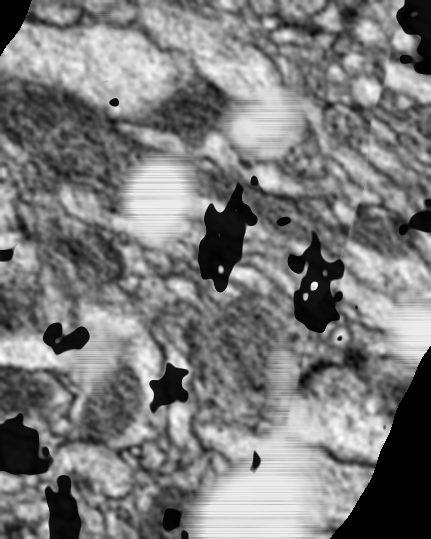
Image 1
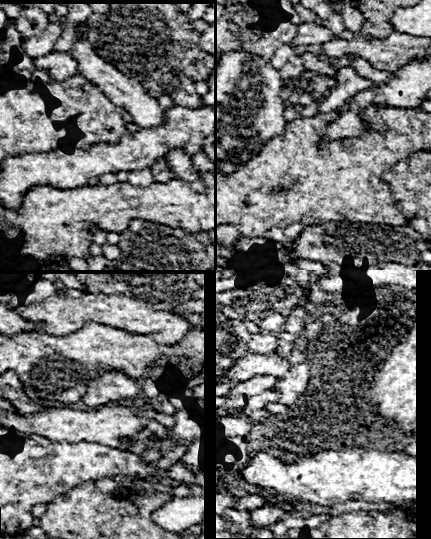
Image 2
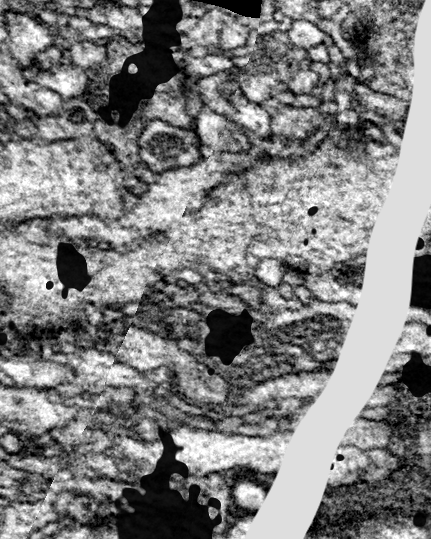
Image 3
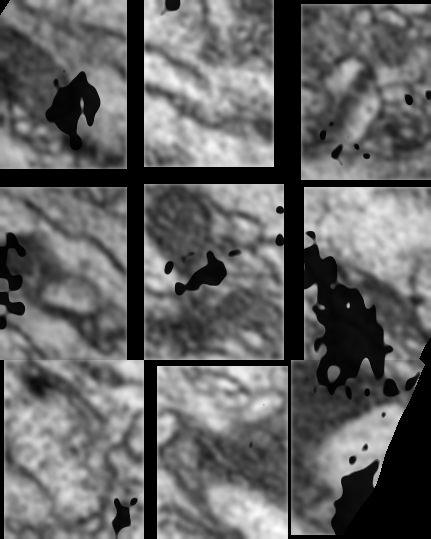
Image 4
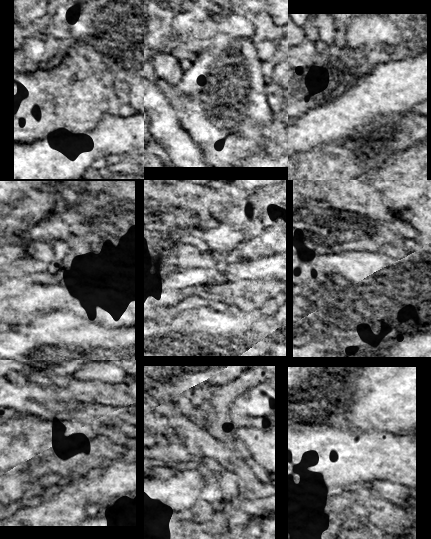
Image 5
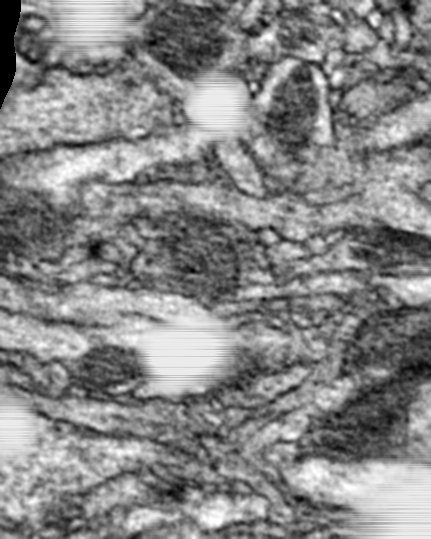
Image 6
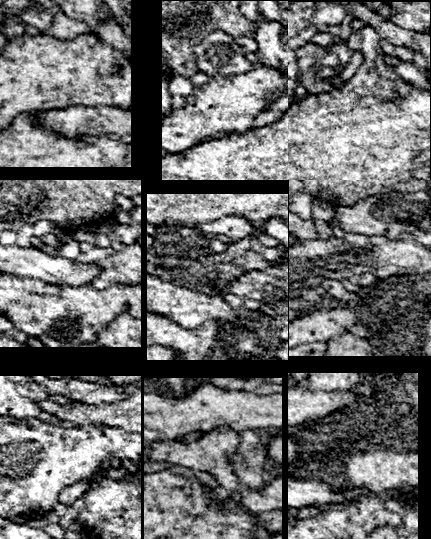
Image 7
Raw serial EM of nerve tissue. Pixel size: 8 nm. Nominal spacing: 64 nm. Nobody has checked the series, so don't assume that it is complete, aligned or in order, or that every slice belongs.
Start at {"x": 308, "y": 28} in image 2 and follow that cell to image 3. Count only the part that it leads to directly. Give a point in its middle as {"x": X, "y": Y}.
{"x": 307, "y": 81}

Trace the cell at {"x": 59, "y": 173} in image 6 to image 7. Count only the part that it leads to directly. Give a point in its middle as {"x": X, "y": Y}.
{"x": 229, "y": 104}

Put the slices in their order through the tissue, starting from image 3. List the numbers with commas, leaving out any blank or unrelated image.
3, 7, 4, 2, 6, 5, 1

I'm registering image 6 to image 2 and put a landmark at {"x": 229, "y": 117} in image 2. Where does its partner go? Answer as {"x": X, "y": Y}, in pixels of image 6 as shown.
{"x": 277, "y": 121}

